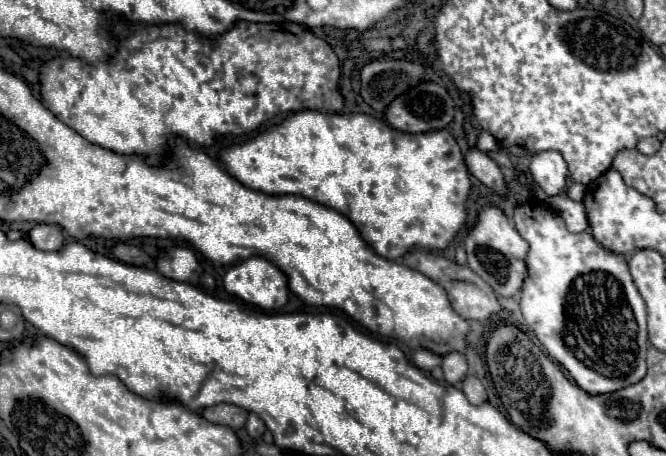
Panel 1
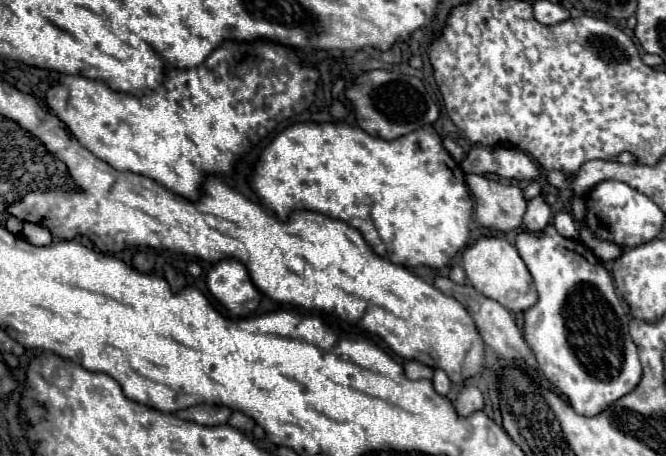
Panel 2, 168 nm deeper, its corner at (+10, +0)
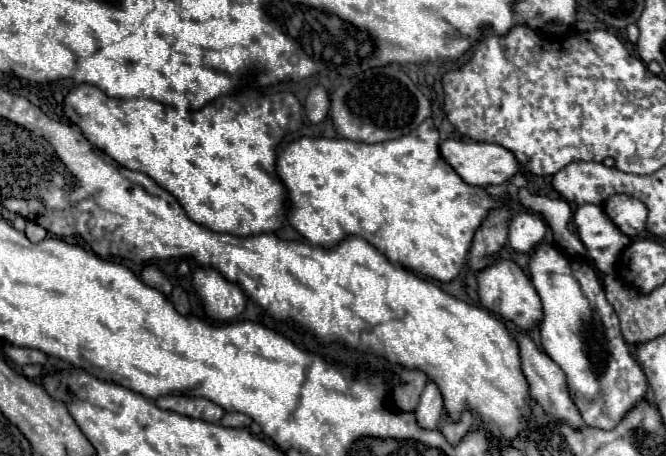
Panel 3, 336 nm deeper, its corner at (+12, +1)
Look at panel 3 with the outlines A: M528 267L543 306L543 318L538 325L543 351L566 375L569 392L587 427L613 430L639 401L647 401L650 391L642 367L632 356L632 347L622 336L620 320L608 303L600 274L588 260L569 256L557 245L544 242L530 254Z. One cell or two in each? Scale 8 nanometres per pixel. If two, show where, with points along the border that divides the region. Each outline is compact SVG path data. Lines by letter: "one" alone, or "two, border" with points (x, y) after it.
A: one

